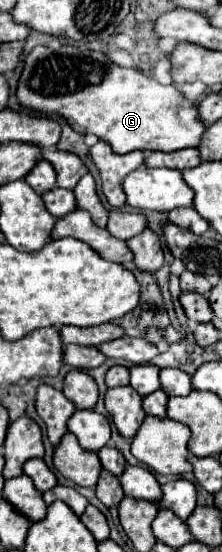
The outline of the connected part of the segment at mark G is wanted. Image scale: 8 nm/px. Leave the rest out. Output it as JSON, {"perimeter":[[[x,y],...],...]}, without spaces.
{"perimeter":[[[36,46],[24,62],[16,92],[20,104],[44,112],[60,114],[80,134],[96,134],[112,146],[116,154],[132,150],[172,152],[198,148],[206,132],[198,106],[190,102],[174,84],[162,86],[138,68],[114,64],[104,52],[92,52],[72,46],[50,50]]]}

